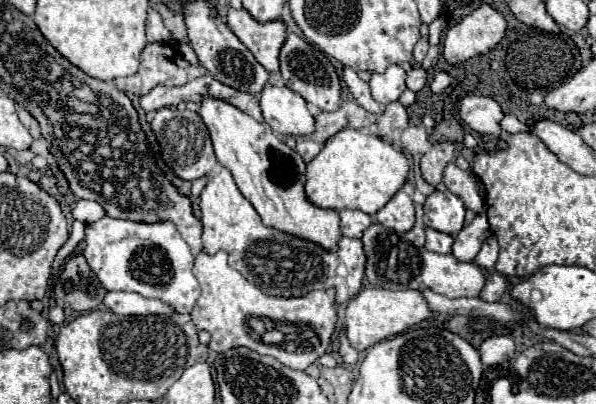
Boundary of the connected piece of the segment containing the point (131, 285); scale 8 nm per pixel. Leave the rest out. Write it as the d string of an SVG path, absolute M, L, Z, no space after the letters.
M103 216L101 220L87 224L83 256L109 292L121 290L137 292L145 298L159 298L165 304L171 304L179 314L191 312L199 298L199 282L191 272L195 258L175 224L169 220L149 224Z

